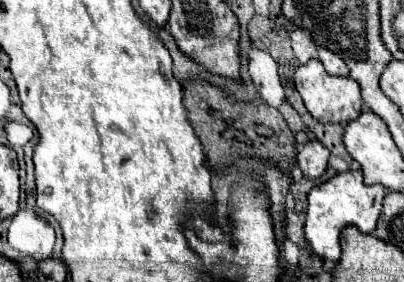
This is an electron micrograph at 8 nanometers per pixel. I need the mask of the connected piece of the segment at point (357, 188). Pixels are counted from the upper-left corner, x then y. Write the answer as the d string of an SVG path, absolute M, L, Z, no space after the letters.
M350 170L344 174L336 174L332 180L312 188L308 194L308 208L306 208L306 224L304 224L304 236L312 252L320 260L338 262L340 258L340 232L346 226L358 226L362 234L372 234L376 228L376 222L380 218L382 210L382 198L384 188L382 186L366 186L362 182L360 170Z

